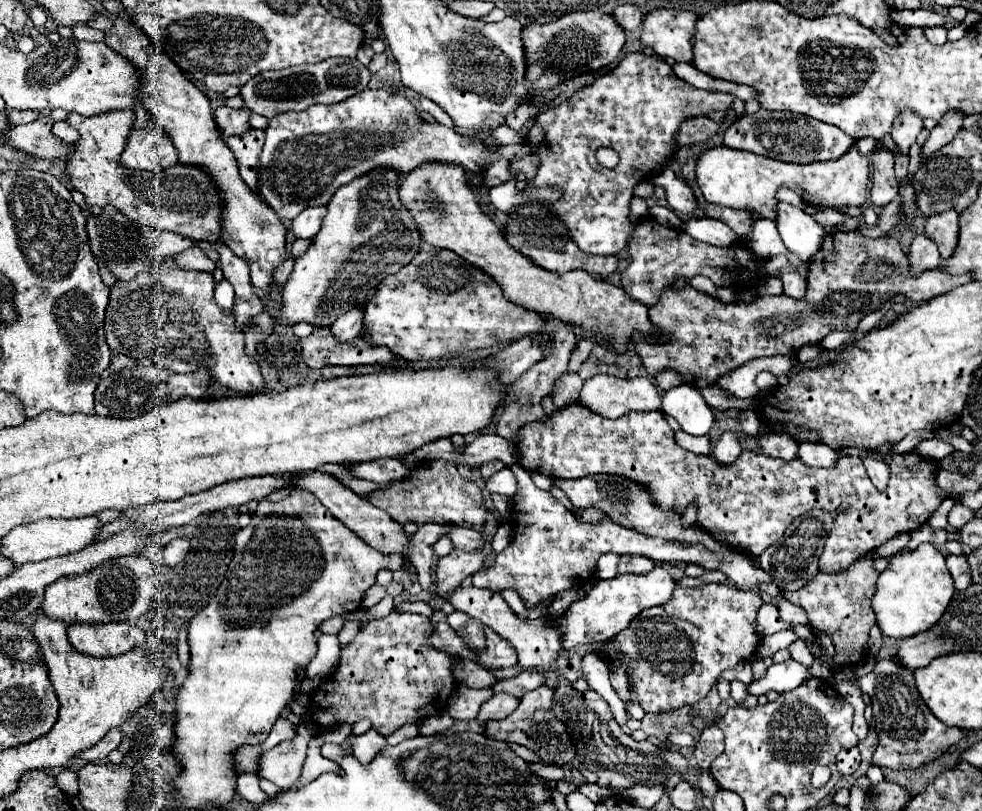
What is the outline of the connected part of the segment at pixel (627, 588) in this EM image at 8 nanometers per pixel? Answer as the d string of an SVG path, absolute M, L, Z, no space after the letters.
M655 567L647 575L619 575L607 581L597 581L585 599L571 603L565 613L553 617L553 625L561 631L561 647L571 649L575 645L611 641L619 631L627 629L633 617L637 617L643 609L669 601L673 589L675 581L665 567Z

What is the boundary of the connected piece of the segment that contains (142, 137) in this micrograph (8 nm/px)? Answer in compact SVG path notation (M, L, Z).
M151 125L145 131L131 131L127 139L127 147L121 153L119 165L125 169L141 169L141 171L161 171L177 163L177 151L171 141Z

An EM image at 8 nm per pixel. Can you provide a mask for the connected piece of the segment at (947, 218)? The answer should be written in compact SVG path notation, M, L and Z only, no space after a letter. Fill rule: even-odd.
M951 209L945 213L937 213L925 219L925 235L933 239L939 247L943 259L949 259L959 235L959 215Z

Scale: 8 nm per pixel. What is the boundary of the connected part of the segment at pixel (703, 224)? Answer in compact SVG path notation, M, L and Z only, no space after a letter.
M693 217L683 221L681 229L689 233L697 241L705 241L709 245L729 245L729 241L737 241L739 237L723 223L711 217Z

